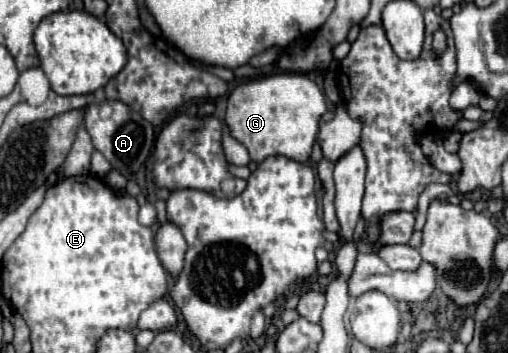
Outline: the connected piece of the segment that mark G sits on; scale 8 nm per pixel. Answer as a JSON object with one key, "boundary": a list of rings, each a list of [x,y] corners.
{"boundary":[[[271,73],[239,83],[229,99],[225,123],[231,135],[243,143],[255,163],[271,155],[285,155],[299,163],[309,161],[313,141],[319,133],[319,119],[325,113],[325,95],[305,73]]]}

